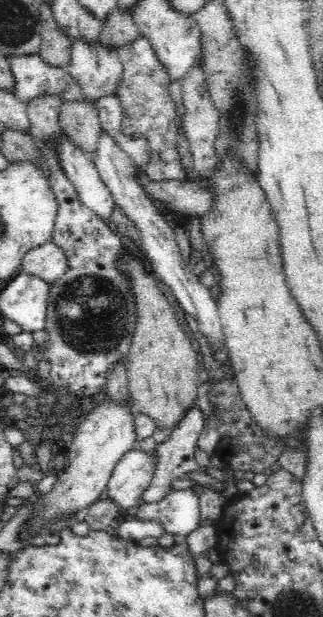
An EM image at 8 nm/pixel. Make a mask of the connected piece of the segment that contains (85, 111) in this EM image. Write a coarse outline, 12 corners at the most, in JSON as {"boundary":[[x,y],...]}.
{"boundary":[[85,99],[60,105],[58,121],[93,158],[102,133],[99,111]]}

